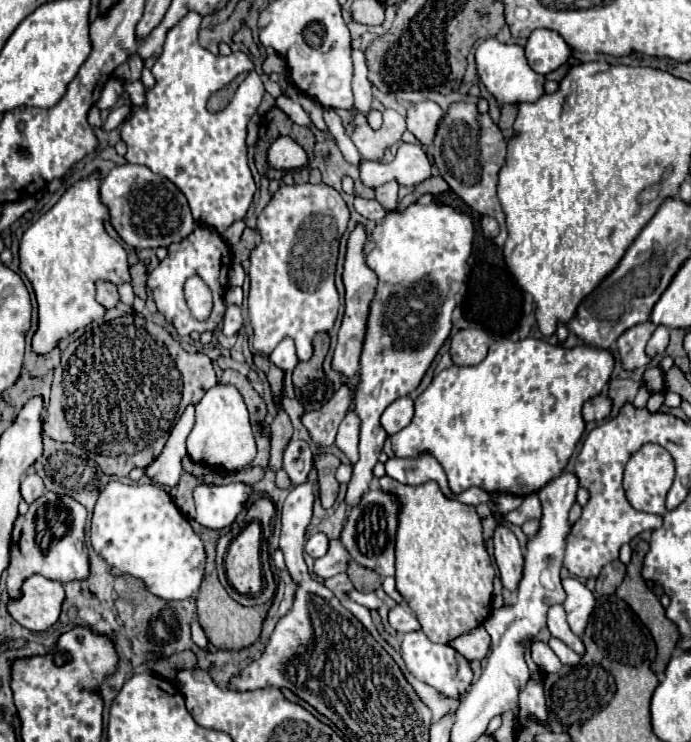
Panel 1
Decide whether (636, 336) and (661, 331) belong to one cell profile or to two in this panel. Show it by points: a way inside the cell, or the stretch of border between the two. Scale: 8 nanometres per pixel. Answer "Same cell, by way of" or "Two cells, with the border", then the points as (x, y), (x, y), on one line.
Two cells, with the border (652, 359), (650, 357), (647, 357), (646, 346), (649, 342), (649, 339), (651, 339), (652, 334), (655, 332), (656, 326)

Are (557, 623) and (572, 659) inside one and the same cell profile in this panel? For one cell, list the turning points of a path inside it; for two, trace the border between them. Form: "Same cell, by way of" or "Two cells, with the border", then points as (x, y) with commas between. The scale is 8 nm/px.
Two cells, with the border (552, 636), (558, 637), (564, 644), (571, 647), (575, 653), (582, 656)

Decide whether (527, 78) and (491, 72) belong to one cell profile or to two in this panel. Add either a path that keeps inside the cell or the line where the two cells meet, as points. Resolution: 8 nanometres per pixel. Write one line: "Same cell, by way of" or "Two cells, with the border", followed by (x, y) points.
Same cell, by way of (500, 64)

